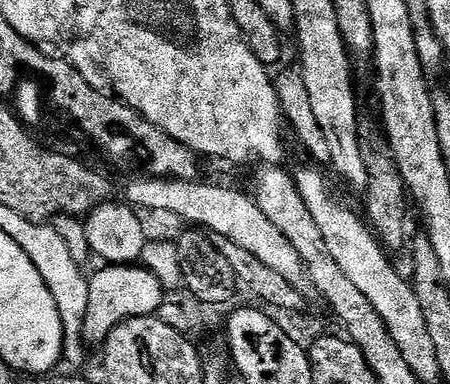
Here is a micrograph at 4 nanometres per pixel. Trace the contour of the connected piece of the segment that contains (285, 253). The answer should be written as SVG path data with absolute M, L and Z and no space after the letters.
M141 176L129 183L125 200L135 208L161 208L174 211L187 224L205 229L211 234L226 237L236 245L243 246L258 261L264 262L288 281L296 290L308 295L313 292L306 267L280 229L272 224L256 205L253 196L232 187L204 183L202 179L167 179L165 176Z

